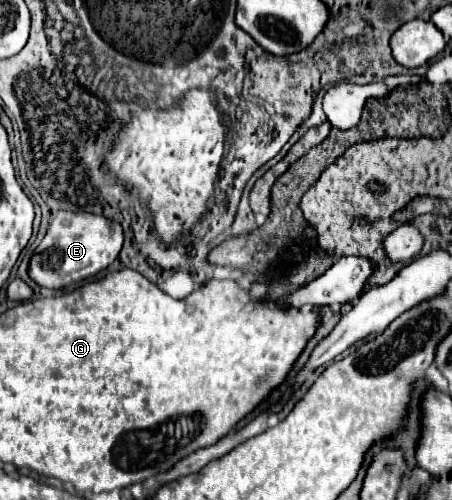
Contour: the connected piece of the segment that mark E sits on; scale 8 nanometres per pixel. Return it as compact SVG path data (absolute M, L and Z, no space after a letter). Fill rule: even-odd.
M59 211L43 241L35 249L31 263L29 263L29 277L49 289L63 289L73 283L85 281L99 271L107 269L119 255L123 245L123 229L119 223L93 213L71 213L71 211Z

